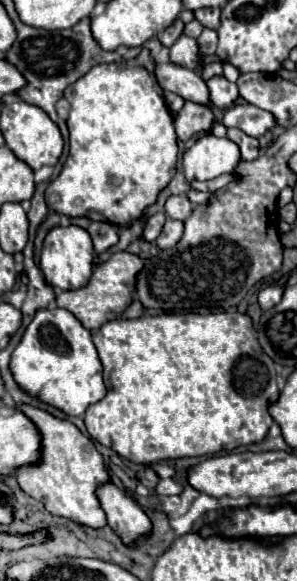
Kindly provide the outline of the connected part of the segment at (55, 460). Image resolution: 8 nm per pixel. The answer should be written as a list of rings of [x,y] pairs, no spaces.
[[[24,406],[24,414],[42,432],[42,462],[36,466],[22,466],[16,472],[20,488],[34,500],[42,502],[44,508],[54,516],[64,516],[80,526],[90,526],[96,530],[104,528],[108,522],[96,490],[102,484],[110,482],[110,474],[106,470],[104,458],[94,448],[92,440],[84,436],[72,422],[58,420],[44,410]]]

